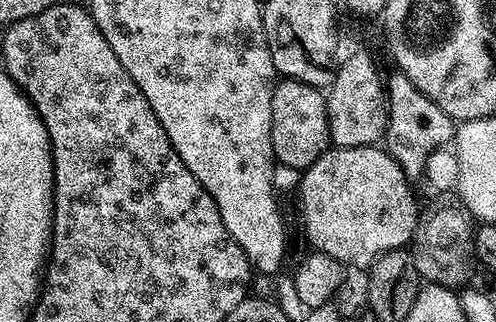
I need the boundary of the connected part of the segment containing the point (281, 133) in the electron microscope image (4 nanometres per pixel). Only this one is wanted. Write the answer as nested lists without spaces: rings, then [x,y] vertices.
[[[280,79],[272,96],[272,156],[288,169],[309,169],[330,148],[328,103],[315,85]]]

